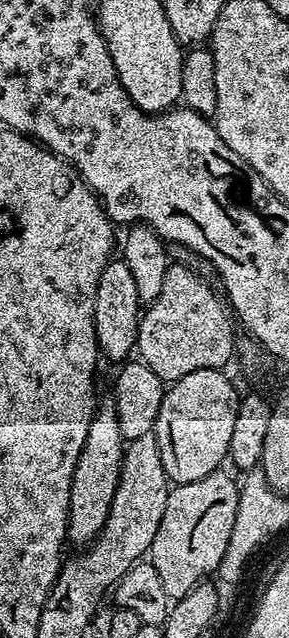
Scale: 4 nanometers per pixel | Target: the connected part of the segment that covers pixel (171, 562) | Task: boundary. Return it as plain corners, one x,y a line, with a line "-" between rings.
220,469
203,476
203,480
174,485
167,496
167,508
163,508
163,520
159,520
159,532
155,532
151,561
171,600
187,596
191,588
220,568
239,506
238,479
225,473

